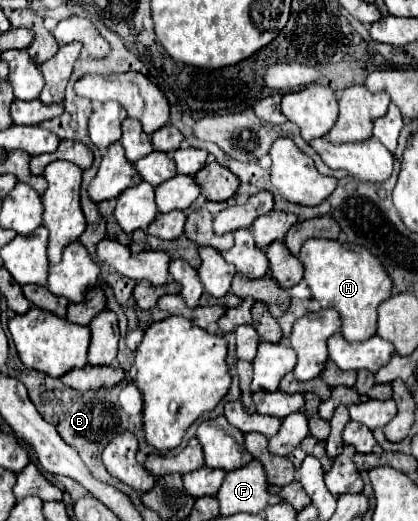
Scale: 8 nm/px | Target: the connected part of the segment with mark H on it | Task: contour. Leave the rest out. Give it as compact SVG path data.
M307 240L301 246L299 262L305 268L305 284L321 308L333 308L341 316L341 336L347 342L363 342L375 336L377 306L391 296L391 278L371 252L355 244L341 244L337 240Z

